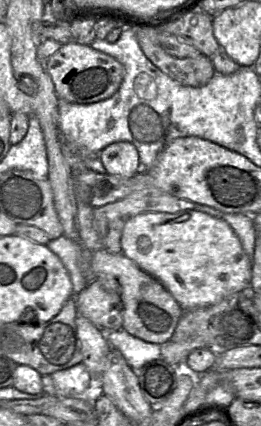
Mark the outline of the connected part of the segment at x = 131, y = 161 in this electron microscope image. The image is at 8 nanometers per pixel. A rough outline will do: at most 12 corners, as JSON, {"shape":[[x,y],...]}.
{"shape":[[130,142],[107,145],[99,158],[110,175],[129,178],[142,169]]}

